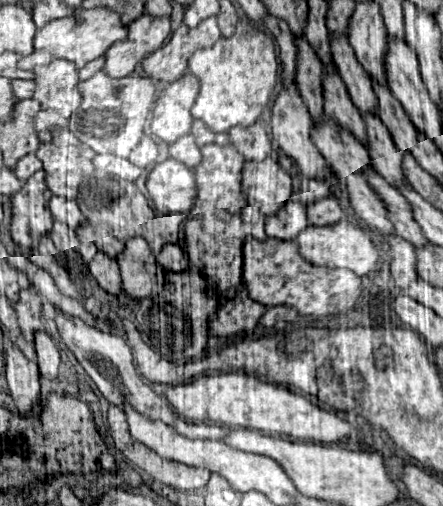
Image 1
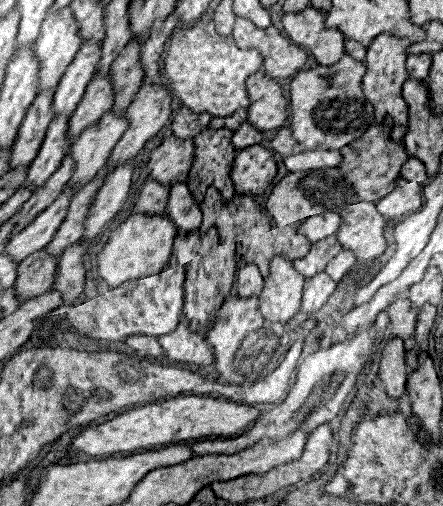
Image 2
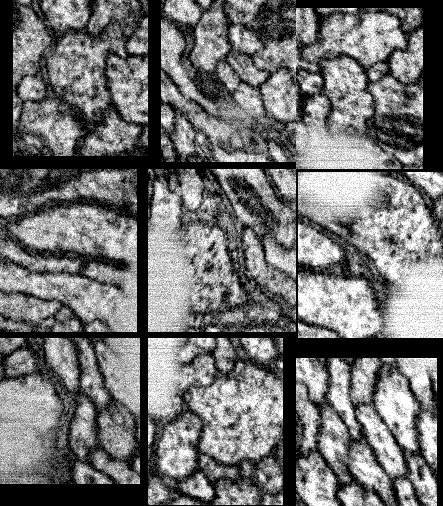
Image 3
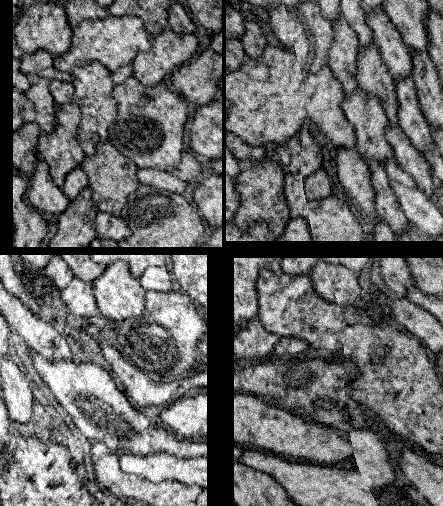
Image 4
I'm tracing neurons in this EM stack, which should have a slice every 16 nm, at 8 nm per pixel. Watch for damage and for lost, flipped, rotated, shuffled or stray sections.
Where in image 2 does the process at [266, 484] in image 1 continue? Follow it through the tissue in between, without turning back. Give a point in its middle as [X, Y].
[179, 484]

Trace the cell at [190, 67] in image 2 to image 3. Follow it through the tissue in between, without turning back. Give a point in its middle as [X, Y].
[245, 410]

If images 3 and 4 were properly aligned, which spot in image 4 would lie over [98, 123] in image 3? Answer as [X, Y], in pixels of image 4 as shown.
[243, 328]

